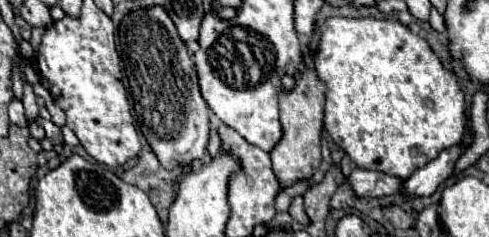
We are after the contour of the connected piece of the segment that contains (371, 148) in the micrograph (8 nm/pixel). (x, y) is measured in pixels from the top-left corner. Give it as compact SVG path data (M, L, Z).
M373 16L327 18L323 24L323 30L321 30L317 52L315 52L315 70L327 86L323 126L329 132L329 136L333 138L333 142L337 146L341 146L359 168L377 170L377 172L397 176L397 178L407 178L413 170L417 170L419 166L425 166L431 158L435 158L435 154L439 154L439 150L447 150L447 146L457 146L465 134L465 98L463 98L463 90L459 86L459 78L455 76L455 72L451 72L443 66L441 58L433 52L433 48L429 46L429 42L425 38L413 34L409 30L409 26L401 24L399 20L385 20L385 18L373 18Z

